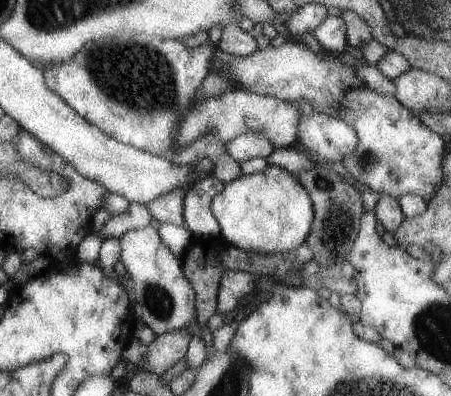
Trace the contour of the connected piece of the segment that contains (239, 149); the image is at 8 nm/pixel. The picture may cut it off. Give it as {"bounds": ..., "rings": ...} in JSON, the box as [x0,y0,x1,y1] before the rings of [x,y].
{"bounds":[225,132,275,163],"rings":[[[258,132],[238,134],[225,148],[229,157],[238,163],[254,157],[267,158],[275,150],[270,141]]]}

